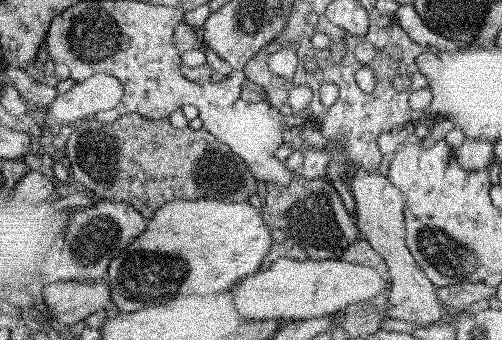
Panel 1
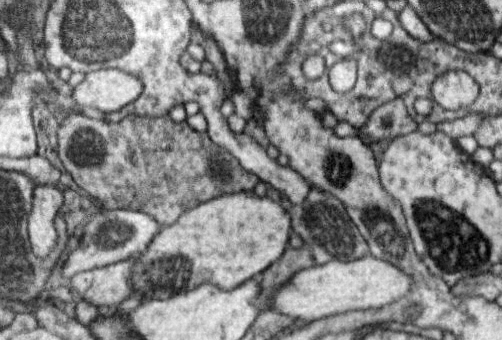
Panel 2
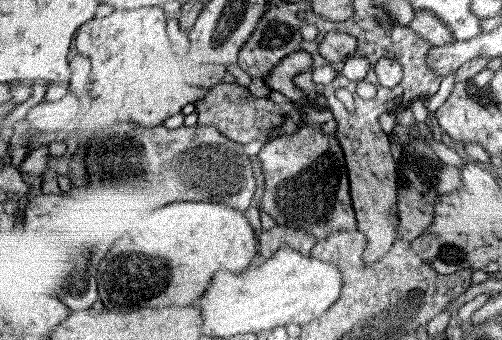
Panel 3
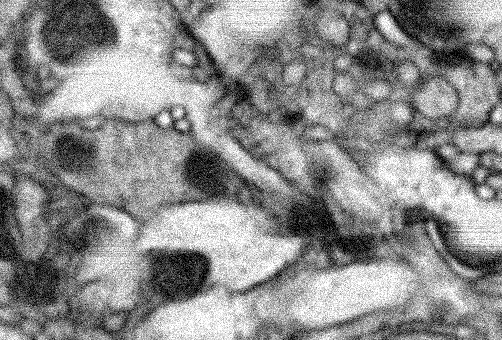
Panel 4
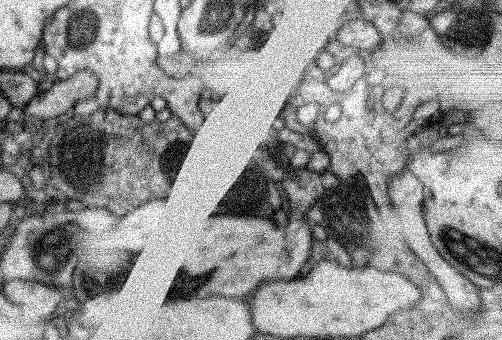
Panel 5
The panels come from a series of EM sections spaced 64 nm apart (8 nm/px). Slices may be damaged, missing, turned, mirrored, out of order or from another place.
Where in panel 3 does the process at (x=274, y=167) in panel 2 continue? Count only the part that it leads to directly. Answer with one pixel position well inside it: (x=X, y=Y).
(x=134, y=77)

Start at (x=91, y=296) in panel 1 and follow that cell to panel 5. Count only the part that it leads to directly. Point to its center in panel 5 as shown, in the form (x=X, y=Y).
(x=36, y=301)

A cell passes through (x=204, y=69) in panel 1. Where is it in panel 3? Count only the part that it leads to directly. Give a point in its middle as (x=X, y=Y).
(x=207, y=76)

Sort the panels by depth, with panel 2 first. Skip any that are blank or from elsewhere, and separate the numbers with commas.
2, 4, 1, 5, 3

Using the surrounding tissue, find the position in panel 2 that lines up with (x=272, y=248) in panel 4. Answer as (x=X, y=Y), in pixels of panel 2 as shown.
(x=252, y=247)

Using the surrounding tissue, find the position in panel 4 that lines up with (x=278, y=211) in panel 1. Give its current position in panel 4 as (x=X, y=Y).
(x=274, y=214)

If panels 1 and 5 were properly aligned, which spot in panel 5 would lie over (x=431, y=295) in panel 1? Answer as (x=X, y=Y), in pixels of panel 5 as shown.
(x=482, y=301)

